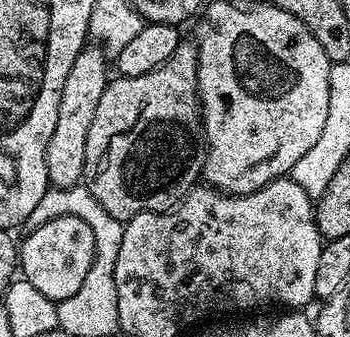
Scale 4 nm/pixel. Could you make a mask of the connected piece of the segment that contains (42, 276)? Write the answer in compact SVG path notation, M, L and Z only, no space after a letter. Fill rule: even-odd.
M53 216L36 224L39 225L18 245L18 267L22 279L56 302L77 294L81 282L85 282L85 274L89 274L89 266L93 266L93 230L89 230L81 218L72 216Z

